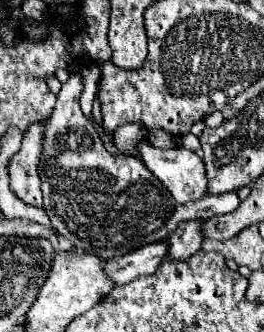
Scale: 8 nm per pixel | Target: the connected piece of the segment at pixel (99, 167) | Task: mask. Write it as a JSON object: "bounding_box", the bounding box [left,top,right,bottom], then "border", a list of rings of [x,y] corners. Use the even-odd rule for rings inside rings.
{"bounding_box":[39,66,241,260],"border":[[[77,66],[69,68],[69,72],[71,78],[57,94],[55,108],[45,124],[39,176],[43,208],[47,210],[55,230],[69,238],[79,252],[95,254],[105,260],[117,258],[137,250],[139,246],[163,242],[181,222],[207,220],[215,214],[227,214],[241,204],[235,192],[219,196],[209,194],[201,200],[179,204],[137,156],[111,156],[97,130],[79,108],[83,82]],[[93,204],[95,208],[101,208],[97,214],[93,214]]]}

